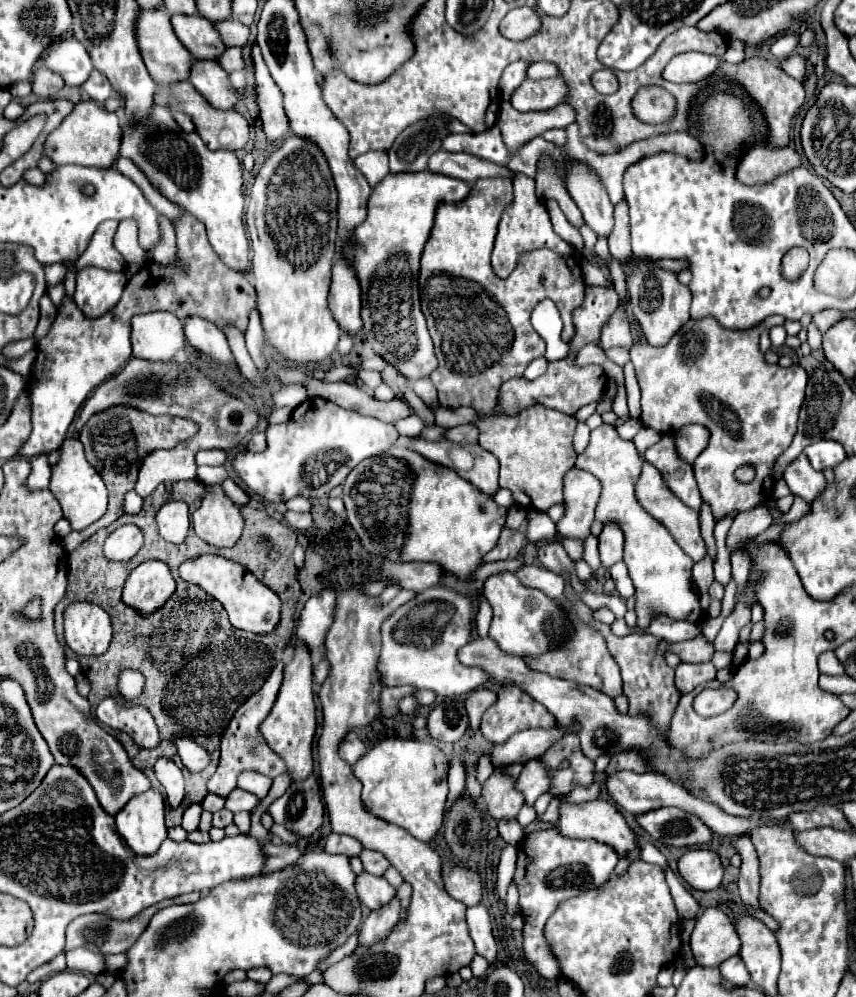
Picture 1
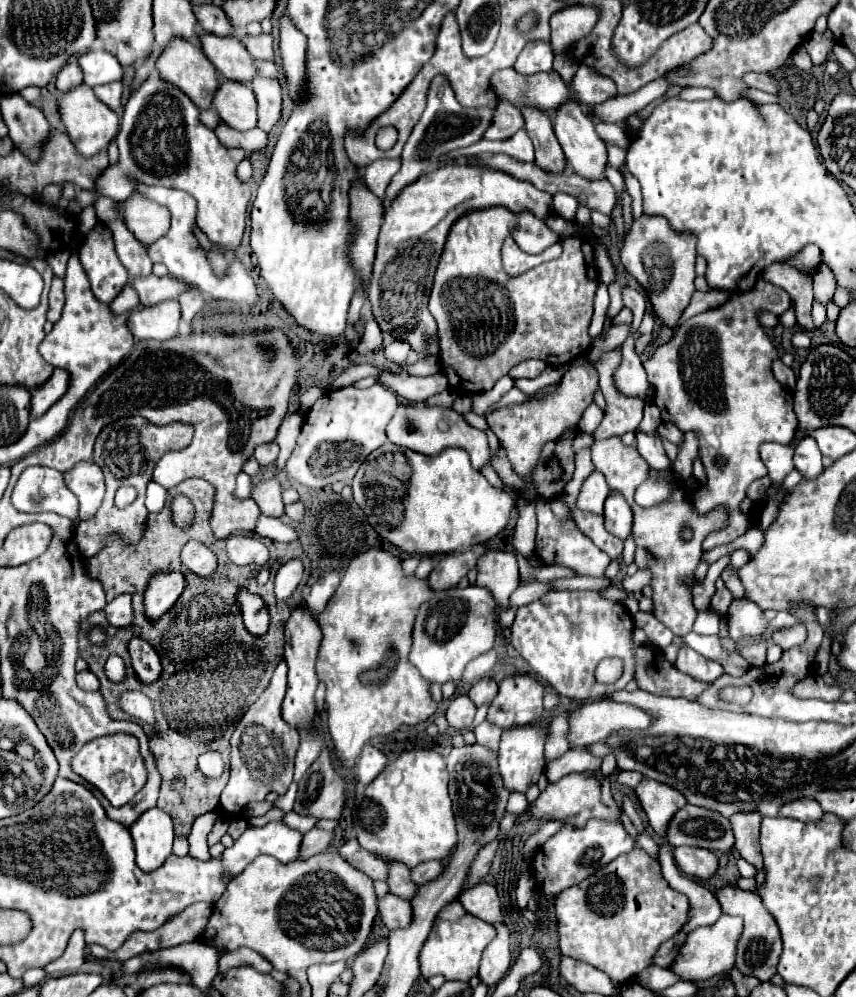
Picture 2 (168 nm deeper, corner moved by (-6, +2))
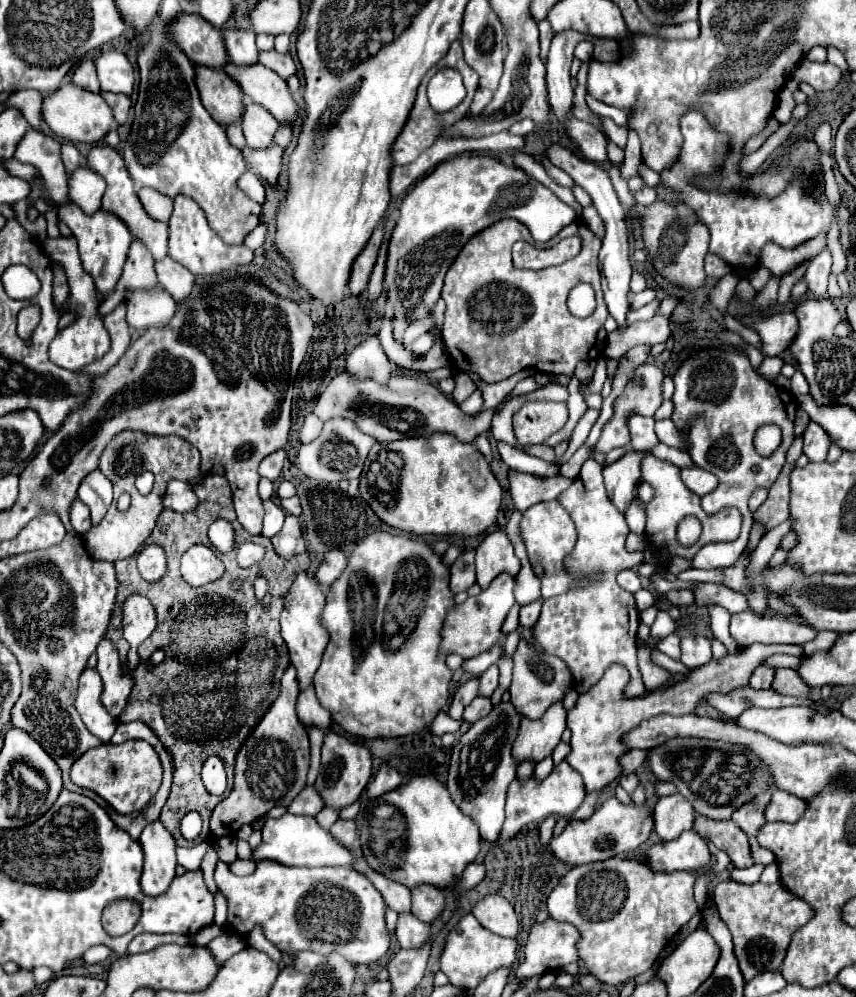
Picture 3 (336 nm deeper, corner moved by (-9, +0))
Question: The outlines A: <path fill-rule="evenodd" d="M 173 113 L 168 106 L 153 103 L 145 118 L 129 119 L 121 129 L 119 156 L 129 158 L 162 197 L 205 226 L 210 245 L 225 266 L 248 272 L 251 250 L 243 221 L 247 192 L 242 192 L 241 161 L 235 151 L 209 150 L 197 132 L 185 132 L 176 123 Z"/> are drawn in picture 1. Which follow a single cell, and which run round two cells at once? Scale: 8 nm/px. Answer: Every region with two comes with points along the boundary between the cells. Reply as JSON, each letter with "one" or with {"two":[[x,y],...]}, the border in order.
{"A":"one"}

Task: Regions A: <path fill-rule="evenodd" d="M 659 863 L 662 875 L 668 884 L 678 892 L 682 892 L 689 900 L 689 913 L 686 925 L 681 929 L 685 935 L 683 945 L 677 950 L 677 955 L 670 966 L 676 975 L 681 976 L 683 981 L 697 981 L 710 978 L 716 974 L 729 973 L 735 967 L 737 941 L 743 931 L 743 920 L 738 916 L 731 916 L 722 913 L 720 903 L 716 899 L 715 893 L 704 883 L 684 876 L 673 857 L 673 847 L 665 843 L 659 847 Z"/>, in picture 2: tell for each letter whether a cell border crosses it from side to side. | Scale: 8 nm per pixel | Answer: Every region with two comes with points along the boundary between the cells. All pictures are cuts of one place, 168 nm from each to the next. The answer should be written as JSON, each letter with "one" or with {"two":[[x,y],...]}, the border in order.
{"A":{"two":[[722,913],[710,925],[696,927],[686,936]]}}

